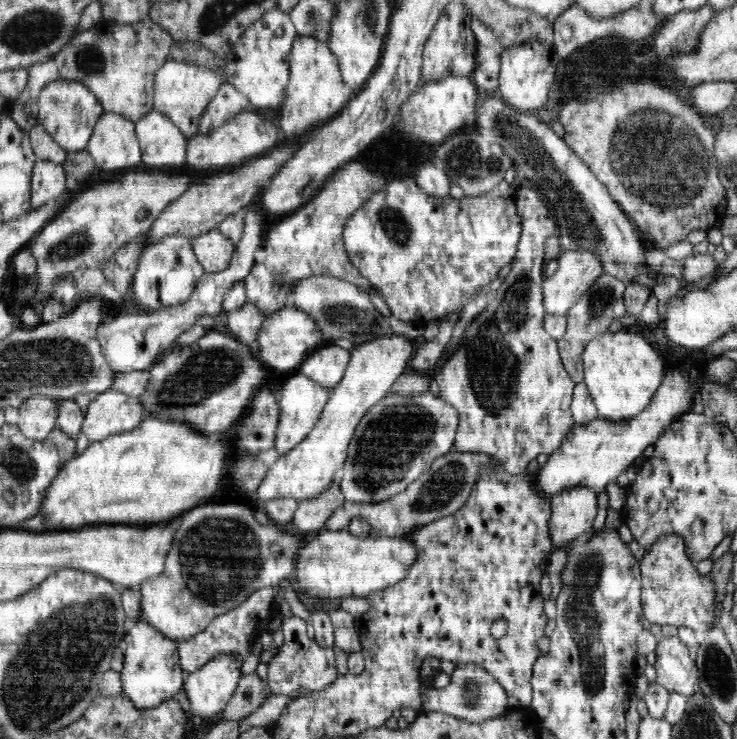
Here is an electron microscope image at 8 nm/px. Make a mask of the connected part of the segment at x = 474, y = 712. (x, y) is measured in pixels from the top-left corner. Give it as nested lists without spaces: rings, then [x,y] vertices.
[[[456,664],[454,671],[449,675],[448,686],[444,686],[443,689],[424,690],[423,708],[429,708],[431,712],[449,714],[471,723],[497,718],[508,711],[509,696],[505,688],[496,682],[496,678],[482,665]]]

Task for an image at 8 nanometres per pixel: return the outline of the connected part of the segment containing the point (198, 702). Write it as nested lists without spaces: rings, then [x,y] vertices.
[[[218,654],[210,662],[201,666],[200,670],[186,674],[184,692],[194,715],[200,716],[201,719],[208,719],[224,710],[237,690],[238,681],[242,676],[240,669],[243,662],[244,658],[239,654]]]

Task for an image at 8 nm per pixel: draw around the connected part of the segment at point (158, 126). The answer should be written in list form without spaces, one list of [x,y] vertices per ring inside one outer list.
[[[153,109],[135,123],[142,162],[149,166],[186,166],[188,139],[166,117]]]

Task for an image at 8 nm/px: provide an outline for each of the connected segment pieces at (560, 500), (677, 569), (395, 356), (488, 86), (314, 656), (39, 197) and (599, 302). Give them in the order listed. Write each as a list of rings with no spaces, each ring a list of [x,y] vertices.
[[[574,486],[554,494],[549,500],[549,535],[554,549],[565,549],[572,540],[592,529],[598,514],[598,493],[587,486]]]
[[[661,534],[645,551],[641,564],[641,604],[644,617],[651,624],[691,628],[701,636],[716,624],[716,589],[710,576],[700,576],[688,559],[684,539],[677,534]]]
[[[388,334],[388,336],[382,336],[382,338],[374,338],[370,340],[370,342],[364,342],[360,345],[355,346],[354,350],[351,352],[346,372],[344,373],[341,382],[330,390],[328,402],[326,402],[326,404],[324,405],[324,410],[322,411],[318,422],[316,422],[314,428],[310,431],[310,434],[308,434],[308,436],[304,440],[302,440],[302,442],[296,444],[296,446],[292,447],[288,452],[286,452],[286,454],[282,454],[282,456],[279,456],[276,462],[274,462],[274,465],[270,467],[270,469],[268,469],[267,475],[262,479],[261,485],[257,490],[255,498],[260,500],[260,502],[266,502],[267,500],[274,500],[276,498],[293,498],[297,501],[303,501],[306,499],[316,498],[318,493],[326,490],[329,484],[334,480],[336,471],[343,468],[343,464],[345,463],[347,457],[348,445],[350,444],[350,441],[354,436],[358,424],[360,424],[361,418],[366,415],[368,410],[370,410],[370,408],[372,408],[372,406],[374,406],[379,400],[382,400],[384,397],[386,397],[390,392],[390,388],[393,386],[394,382],[396,382],[396,379],[402,373],[408,371],[406,366],[410,364],[410,361],[413,358],[412,352],[414,352],[414,346],[412,345],[412,343],[412,340],[406,339],[406,337],[404,337],[403,335]]]
[[[478,17],[474,18],[474,36],[477,40],[476,68],[472,82],[480,92],[498,95],[499,73],[503,46],[499,38]]]
[[[300,617],[282,619],[284,641],[273,658],[267,662],[267,683],[274,696],[287,695],[303,686],[308,691],[322,691],[339,676],[332,648],[321,647],[308,638],[308,626]]]
[[[37,161],[31,174],[31,208],[55,201],[68,192],[66,174],[60,163]]]
[[[602,274],[591,288],[582,294],[580,300],[568,310],[568,314],[566,314],[566,332],[564,332],[564,336],[560,340],[557,340],[557,345],[564,369],[566,369],[574,385],[583,382],[584,371],[581,356],[585,346],[598,335],[608,331],[610,322],[614,318],[614,313],[612,312],[614,304],[620,298],[623,298],[624,288],[626,288],[626,284],[623,284],[623,282],[619,282],[619,280],[608,274]]]

